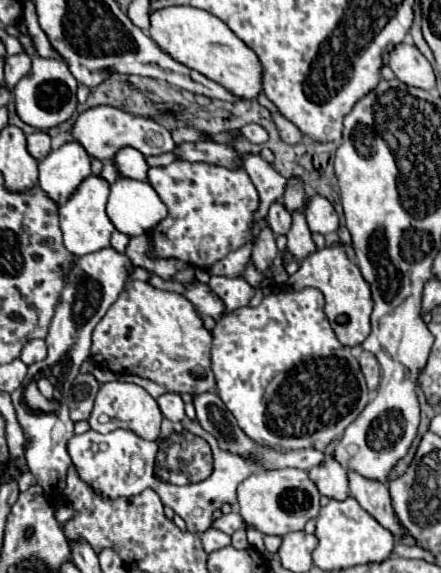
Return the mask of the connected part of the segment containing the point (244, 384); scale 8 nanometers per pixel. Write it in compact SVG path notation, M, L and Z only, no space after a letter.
M282 287L278 289L276 293L270 293L270 295L264 295L264 299L260 301L258 307L240 307L236 311L232 311L230 315L222 317L214 331L212 331L212 373L214 373L214 379L216 379L216 389L218 389L218 395L220 399L224 401L224 405L228 407L228 411L234 415L238 427L254 441L258 443L260 447L270 447L278 453L288 453L288 451L296 451L296 449L318 449L318 451L324 451L328 447L328 443L332 441L338 441L344 433L344 429L364 411L364 407L368 405L368 389L366 389L366 381L364 381L364 375L360 371L360 365L358 365L358 359L352 355L352 349L350 347L344 347L336 337L334 337L334 331L330 329L330 323L328 323L328 317L324 315L324 297L318 289L312 289L312 287L306 287L302 291L296 291L296 289L288 289L288 287Z

